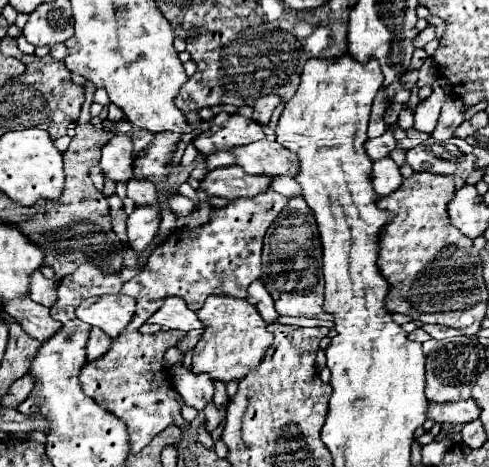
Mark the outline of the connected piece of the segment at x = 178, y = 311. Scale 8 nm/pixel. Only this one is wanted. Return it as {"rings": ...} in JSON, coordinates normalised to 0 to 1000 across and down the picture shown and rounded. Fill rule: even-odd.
{"rings":[[[348,636],[331,649],[331,657],[303,683],[303,692],[319,692],[331,704],[368,704],[368,709],[393,709],[413,704],[413,687],[397,666],[389,666],[368,636]]]}

